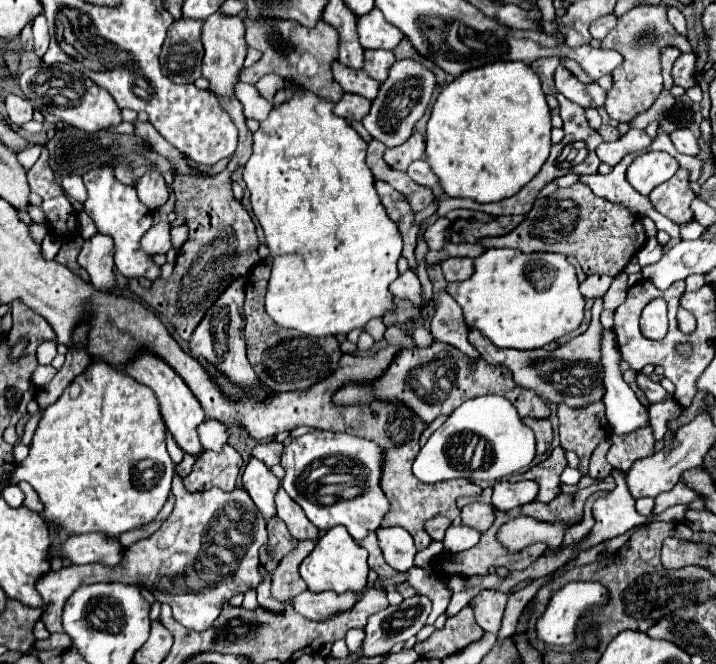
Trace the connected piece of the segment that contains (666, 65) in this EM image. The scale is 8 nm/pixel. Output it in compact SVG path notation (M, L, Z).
M665 48L661 54L661 64L663 64L663 78L665 78L665 88L669 90L673 86L673 76L671 76L671 68L675 64L675 60L681 56L681 52L677 48Z

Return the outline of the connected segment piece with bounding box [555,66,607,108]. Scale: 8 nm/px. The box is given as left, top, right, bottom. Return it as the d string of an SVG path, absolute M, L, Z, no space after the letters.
M559 66L555 72L555 86L557 90L571 102L579 104L581 108L599 108L605 102L605 90L595 84L579 82L565 66Z

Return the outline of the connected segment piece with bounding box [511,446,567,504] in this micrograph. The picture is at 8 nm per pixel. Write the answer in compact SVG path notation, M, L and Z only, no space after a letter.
M557 446L545 462L529 468L527 472L511 476L511 480L535 480L539 484L539 496L537 496L537 500L543 502L543 504L549 504L561 492L561 480L559 480L559 476L561 476L561 472L563 472L565 466L567 466L565 450L561 446Z

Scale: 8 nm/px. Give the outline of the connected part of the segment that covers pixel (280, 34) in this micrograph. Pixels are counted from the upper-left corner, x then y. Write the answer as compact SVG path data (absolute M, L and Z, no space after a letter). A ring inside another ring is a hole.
M245 18L245 28L247 28L247 44L251 48L257 48L263 52L263 58L253 64L251 68L239 72L239 82L253 84L261 76L273 72L279 74L285 80L293 80L301 84L303 88L309 88L317 92L319 96L339 102L341 96L345 94L339 84L335 84L333 74L331 74L331 64L337 60L339 54L339 32L325 24L323 20L311 30L301 24L295 24L293 20L249 20Z

